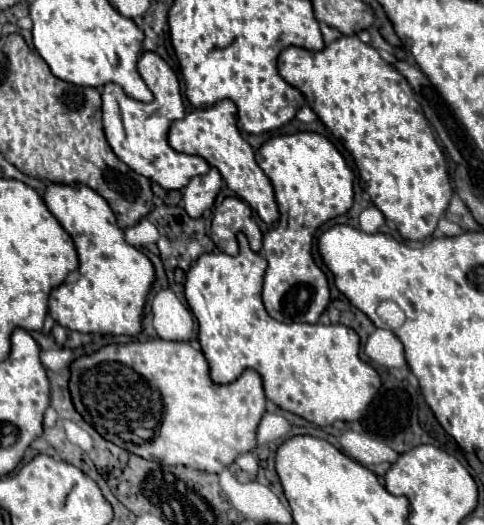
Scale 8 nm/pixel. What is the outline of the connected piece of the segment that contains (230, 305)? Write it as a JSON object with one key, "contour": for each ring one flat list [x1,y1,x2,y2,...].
{"contour":[[238,234,240,252,228,256,224,252,202,254,186,274,186,300,198,320,198,342,210,366,210,378,216,384,234,382,246,368,262,376,264,392,270,402,282,410,294,412,316,426,330,426,336,420,354,422,362,416,380,386,378,372,360,360,358,334,342,324,284,324,274,320,262,304,262,282,268,262,250,250,246,236]]}

